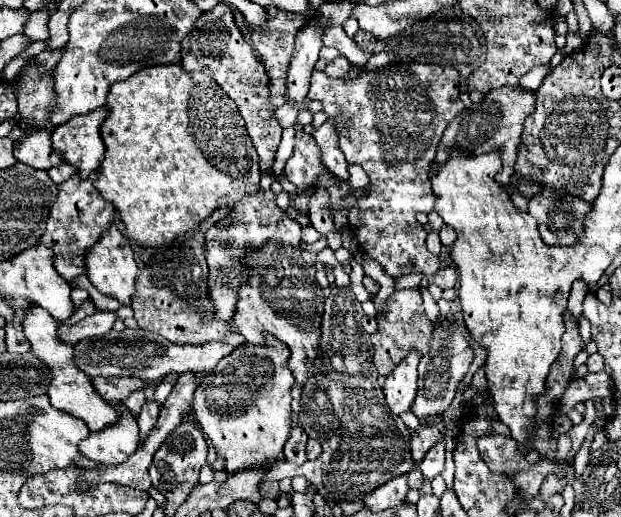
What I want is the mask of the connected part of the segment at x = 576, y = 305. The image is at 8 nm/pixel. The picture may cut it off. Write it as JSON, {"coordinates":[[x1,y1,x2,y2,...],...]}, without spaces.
{"coordinates":[[575,282,573,288,571,288,571,294,569,294,569,314,573,316,573,322,579,322,579,318,581,318,585,296,587,296,585,284,583,282]]}

